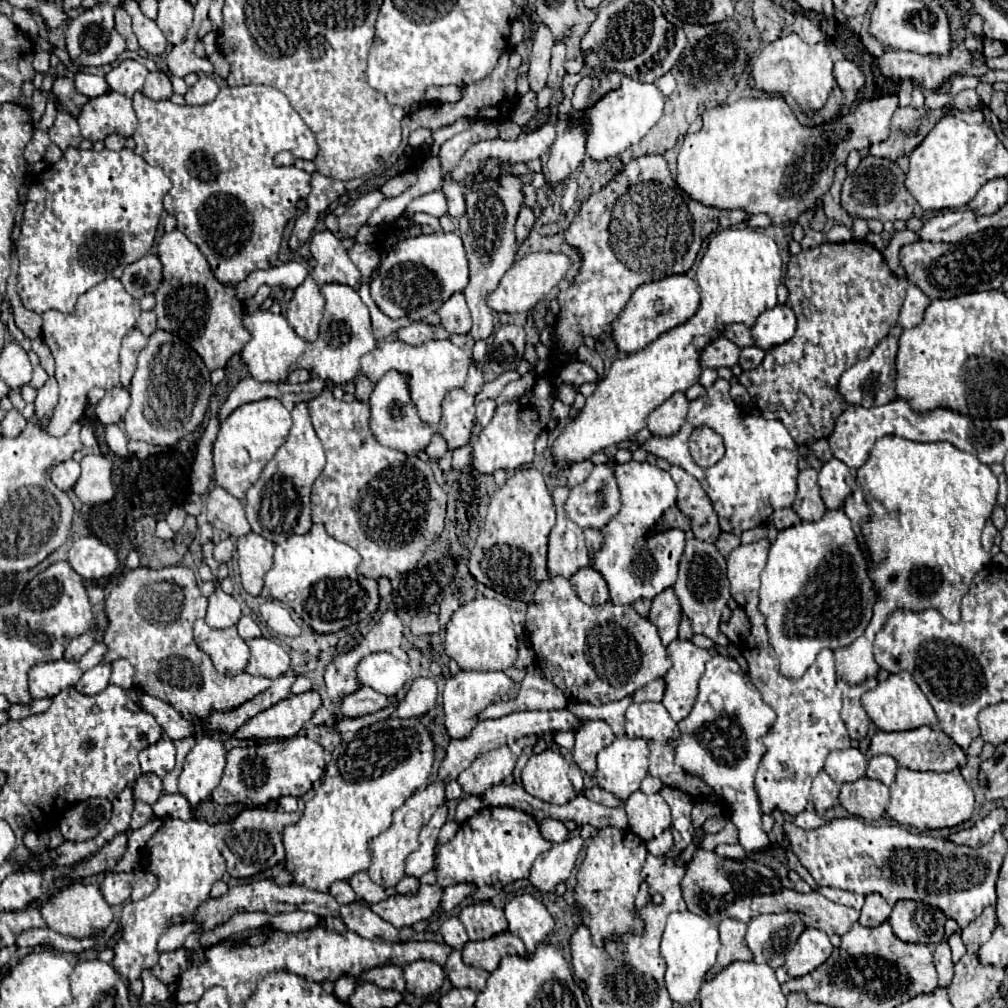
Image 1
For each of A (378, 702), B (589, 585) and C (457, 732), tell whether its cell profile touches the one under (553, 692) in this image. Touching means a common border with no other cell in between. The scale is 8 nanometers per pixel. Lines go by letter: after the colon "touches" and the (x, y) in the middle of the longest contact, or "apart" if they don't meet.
A: apart
B: apart
C: touches (489, 705)

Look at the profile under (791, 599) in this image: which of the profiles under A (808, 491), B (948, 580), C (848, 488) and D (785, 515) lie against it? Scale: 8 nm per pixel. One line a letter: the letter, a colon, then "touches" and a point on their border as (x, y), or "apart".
A: touches (814, 520)
B: touches (873, 607)
C: touches (834, 508)
D: touches (790, 526)

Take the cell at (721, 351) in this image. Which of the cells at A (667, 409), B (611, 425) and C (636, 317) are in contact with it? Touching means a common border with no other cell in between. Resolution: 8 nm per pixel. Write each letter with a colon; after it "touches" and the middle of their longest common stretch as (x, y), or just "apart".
A: apart
B: touches (706, 346)
C: apart

